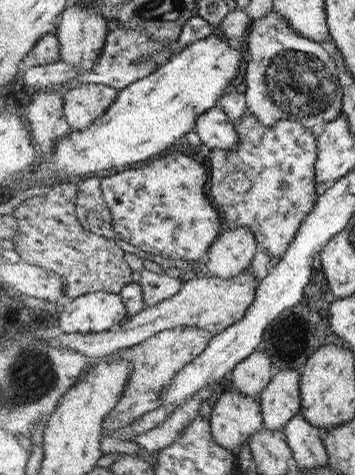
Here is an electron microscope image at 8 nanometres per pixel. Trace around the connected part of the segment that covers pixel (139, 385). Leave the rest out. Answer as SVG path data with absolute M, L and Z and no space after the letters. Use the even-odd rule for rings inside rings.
M178 327L178 329L170 329L164 331L148 339L144 344L117 351L114 355L108 355L105 359L108 363L114 363L117 359L124 358L132 360L132 378L128 382L127 391L122 395L123 401L119 406L107 417L105 421L105 435L112 433L112 430L120 429L122 432L127 431L129 424L134 423L138 417L158 409L164 405L163 395L167 387L174 381L175 377L180 375L190 363L199 358L210 346L214 335L200 327Z

